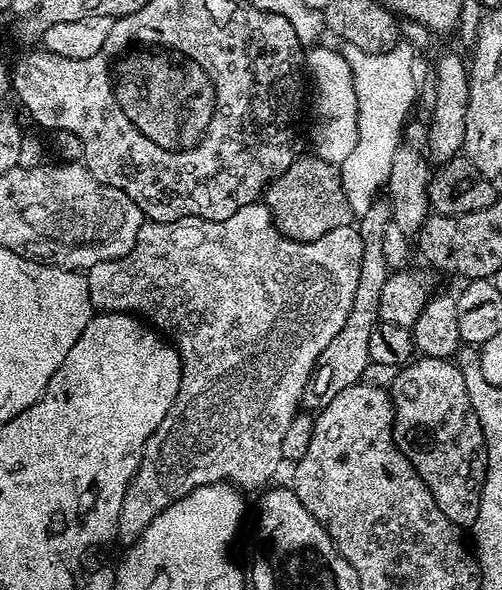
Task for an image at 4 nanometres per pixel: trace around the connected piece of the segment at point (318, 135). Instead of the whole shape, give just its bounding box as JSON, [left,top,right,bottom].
[306,45,358,167]

